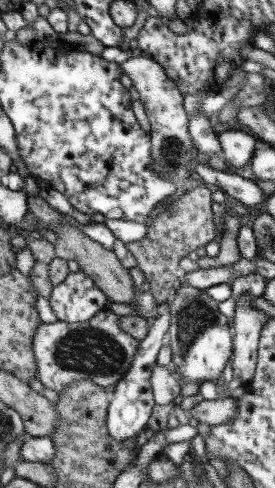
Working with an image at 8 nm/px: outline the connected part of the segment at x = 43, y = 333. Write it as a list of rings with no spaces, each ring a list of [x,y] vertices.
[[[104,309],[86,322],[40,322],[32,336],[32,353],[38,369],[36,378],[56,393],[74,380],[88,380],[102,387],[112,386],[128,372],[138,344],[139,340],[120,329],[118,315]]]

